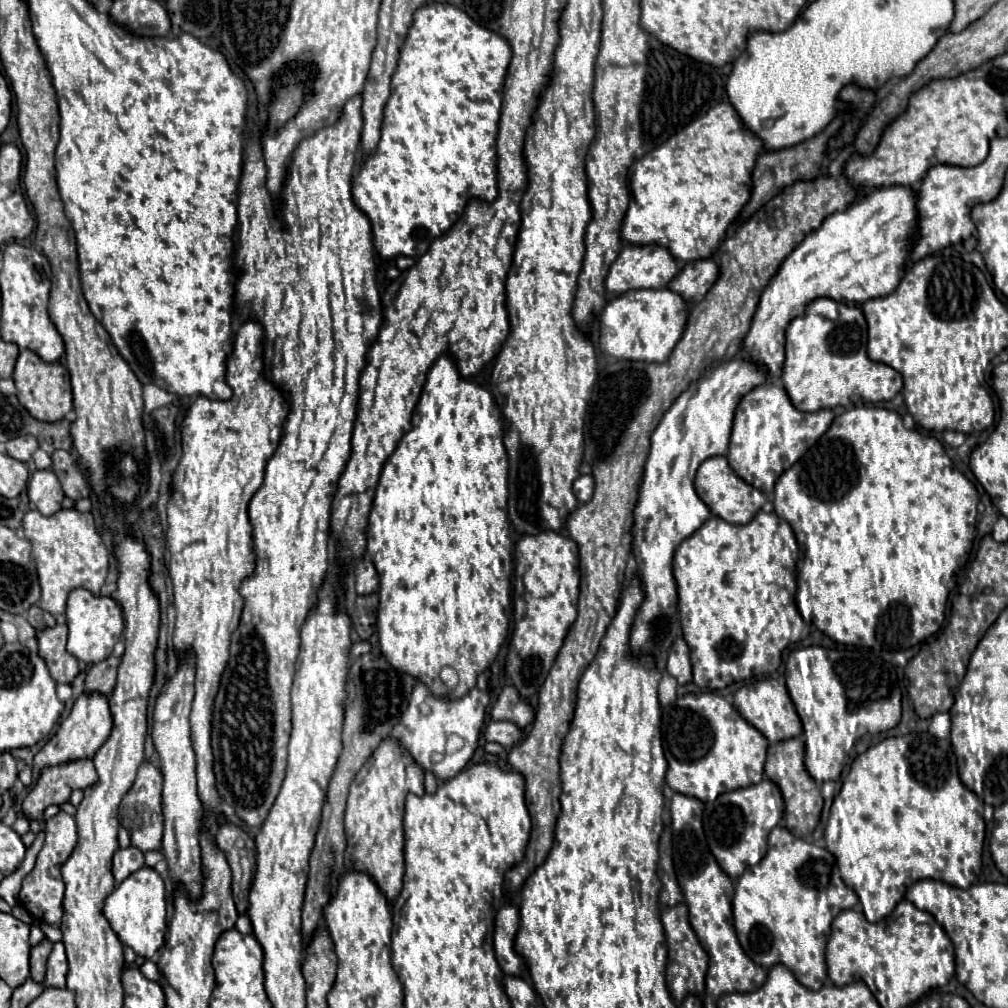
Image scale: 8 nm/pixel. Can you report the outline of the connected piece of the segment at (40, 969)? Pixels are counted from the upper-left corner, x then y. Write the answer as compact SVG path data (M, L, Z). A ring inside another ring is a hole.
M43 939L39 945L31 949L31 979L37 983L43 983L45 979L45 965L51 949L53 949L53 943L49 939Z

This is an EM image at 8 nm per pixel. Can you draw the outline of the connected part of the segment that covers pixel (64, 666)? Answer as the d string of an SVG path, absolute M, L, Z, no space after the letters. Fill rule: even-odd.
M55 625L39 633L39 657L45 659L51 677L57 683L71 683L79 673L79 661L67 653L67 627Z

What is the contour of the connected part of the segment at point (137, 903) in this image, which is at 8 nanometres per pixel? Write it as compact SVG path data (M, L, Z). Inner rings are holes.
M143 867L127 877L119 887L115 887L115 891L105 901L103 913L119 941L131 947L137 955L149 959L163 947L167 931L167 895L163 879L155 869Z

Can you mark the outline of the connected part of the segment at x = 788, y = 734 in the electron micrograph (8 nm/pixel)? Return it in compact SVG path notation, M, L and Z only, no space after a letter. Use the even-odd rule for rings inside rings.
M763 679L755 685L745 685L735 693L735 707L737 711L753 725L757 727L771 743L791 739L801 735L801 719L795 711L795 705L789 697L789 691L785 685L781 685L775 679Z

